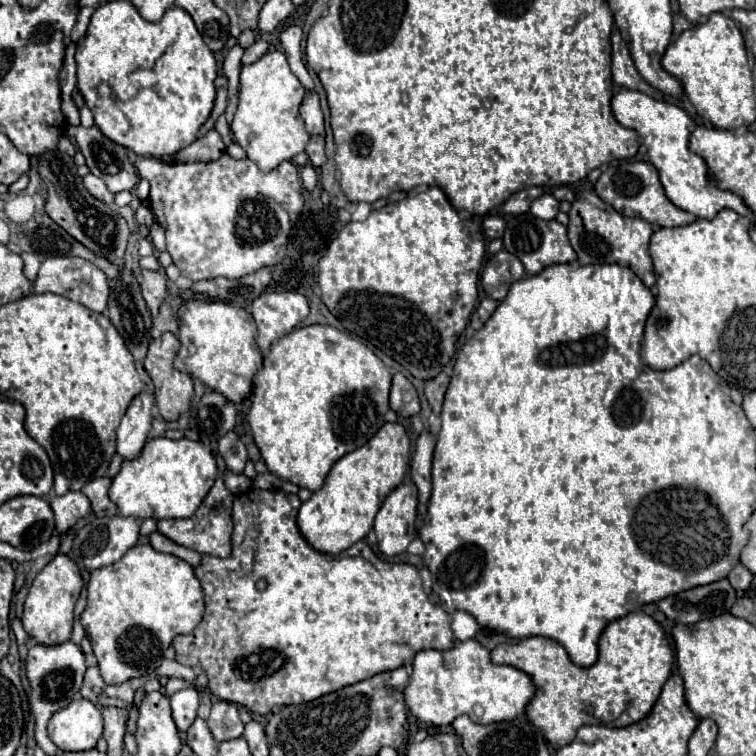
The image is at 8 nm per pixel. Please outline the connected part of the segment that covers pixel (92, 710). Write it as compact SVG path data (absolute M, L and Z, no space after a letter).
M84 698L72 700L68 708L52 716L48 736L60 750L66 752L92 750L102 736L102 716L92 702Z

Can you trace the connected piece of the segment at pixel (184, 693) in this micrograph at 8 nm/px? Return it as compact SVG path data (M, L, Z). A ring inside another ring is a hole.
M194 686L180 690L176 694L168 696L170 706L172 706L172 718L176 722L178 730L188 730L196 718L196 708L198 708L198 692Z

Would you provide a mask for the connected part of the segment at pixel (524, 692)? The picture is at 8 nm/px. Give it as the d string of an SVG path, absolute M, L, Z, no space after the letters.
M476 640L456 642L450 650L420 650L412 662L412 676L404 688L404 702L408 710L424 724L448 726L460 714L468 714L476 724L492 724L500 720L514 720L526 710L526 704L534 696L532 678L512 666L494 666L490 652Z

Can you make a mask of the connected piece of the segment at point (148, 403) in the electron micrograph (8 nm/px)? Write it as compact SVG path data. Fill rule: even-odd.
M142 392L130 402L130 406L116 430L116 434L118 434L116 448L124 460L132 460L142 452L142 446L150 432L152 406L154 406L154 394L150 394L150 392Z

